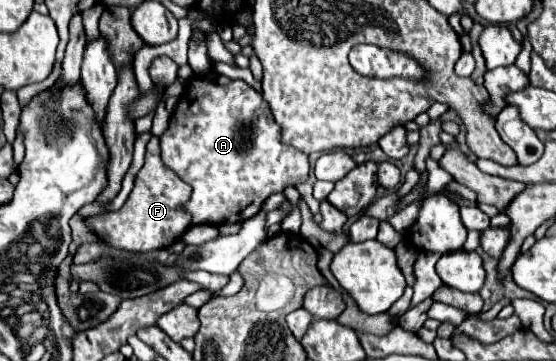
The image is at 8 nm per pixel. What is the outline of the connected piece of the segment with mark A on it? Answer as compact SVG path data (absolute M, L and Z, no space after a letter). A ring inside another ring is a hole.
M201 76L187 80L185 94L171 114L169 128L161 134L161 158L165 166L169 166L181 180L185 180L193 188L191 200L187 202L187 210L193 216L191 224L243 222L259 212L261 204L271 192L283 192L285 186L304 183L309 172L307 156L281 144L279 126L275 124L269 104L263 100L261 92L257 92L243 80L219 86Z

